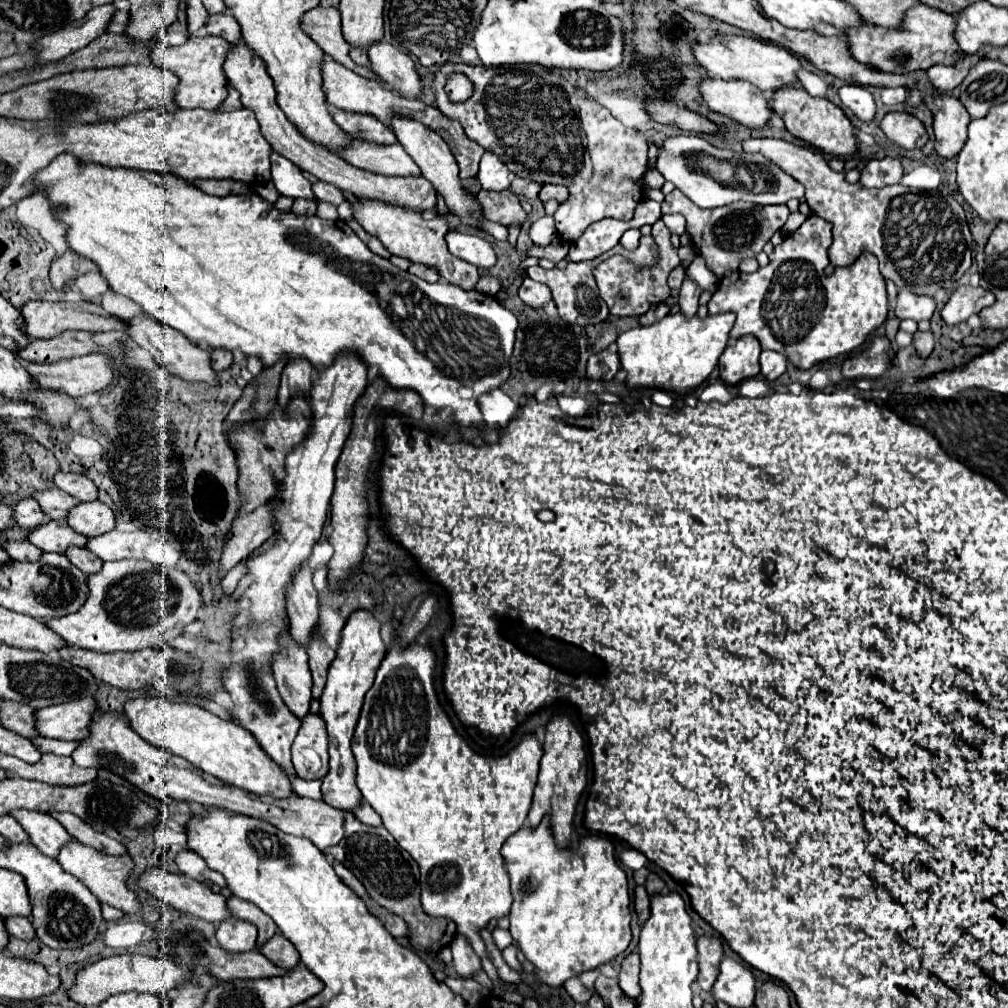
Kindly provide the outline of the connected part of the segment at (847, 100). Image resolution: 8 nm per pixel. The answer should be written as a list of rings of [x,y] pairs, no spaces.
[[[846,84],[840,88],[840,100],[846,108],[850,108],[860,120],[872,120],[876,114],[876,104],[874,96],[868,88],[856,86],[856,84]]]

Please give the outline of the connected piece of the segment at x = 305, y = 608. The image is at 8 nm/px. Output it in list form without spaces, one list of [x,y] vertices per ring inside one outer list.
[[[304,564],[300,572],[296,572],[296,580],[292,580],[292,588],[288,588],[288,616],[290,630],[296,642],[306,644],[312,628],[318,624],[318,592],[312,584],[310,564]]]

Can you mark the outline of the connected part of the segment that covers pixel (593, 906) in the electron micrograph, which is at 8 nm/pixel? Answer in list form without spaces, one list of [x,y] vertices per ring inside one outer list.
[[[544,816],[544,820],[540,822],[540,826],[536,828],[520,828],[518,832],[514,832],[512,836],[508,836],[508,840],[504,842],[502,846],[502,856],[506,860],[506,868],[508,868],[508,874],[510,874],[510,890],[512,890],[512,910],[510,910],[510,934],[512,938],[518,942],[520,950],[524,952],[524,956],[536,966],[536,974],[540,976],[542,982],[550,984],[550,986],[562,986],[568,978],[572,978],[572,974],[580,974],[580,972],[586,972],[586,970],[594,970],[598,968],[600,964],[616,958],[618,954],[622,954],[630,940],[632,940],[632,932],[630,932],[630,920],[632,920],[632,914],[630,914],[630,894],[628,894],[628,878],[626,878],[626,872],[622,870],[622,866],[618,864],[616,860],[616,850],[614,850],[614,844],[604,838],[604,836],[598,836],[598,834],[588,834],[588,836],[582,836],[578,840],[578,848],[574,850],[572,846],[570,848],[560,848],[556,844],[556,838],[554,838],[554,832],[550,828],[550,816]]]

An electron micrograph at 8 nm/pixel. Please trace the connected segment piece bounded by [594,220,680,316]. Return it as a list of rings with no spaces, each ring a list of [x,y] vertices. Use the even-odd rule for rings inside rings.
[[[658,220],[652,226],[652,236],[660,248],[660,262],[658,262],[658,266],[650,268],[650,274],[632,274],[632,266],[622,256],[612,256],[594,270],[594,278],[600,288],[600,296],[604,298],[604,302],[608,304],[608,308],[614,316],[642,316],[644,312],[650,310],[650,306],[664,302],[670,296],[666,278],[672,272],[672,268],[676,268],[680,264],[680,258],[678,258],[676,250],[672,248],[670,230],[666,228],[666,224],[662,220]]]

